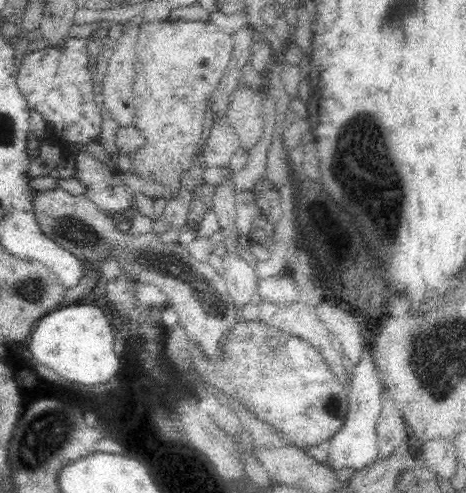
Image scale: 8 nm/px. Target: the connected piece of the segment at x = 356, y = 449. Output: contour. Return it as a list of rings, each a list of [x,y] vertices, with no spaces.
[[[365,349],[361,355],[361,361],[357,365],[348,365],[351,367],[351,385],[348,387],[349,395],[349,415],[345,425],[337,431],[336,435],[328,441],[328,468],[342,470],[344,468],[355,468],[361,470],[371,464],[379,461],[378,457],[378,438],[376,435],[376,424],[379,420],[383,399],[382,394],[385,391],[384,382],[379,379],[379,371],[373,363],[371,353]]]

